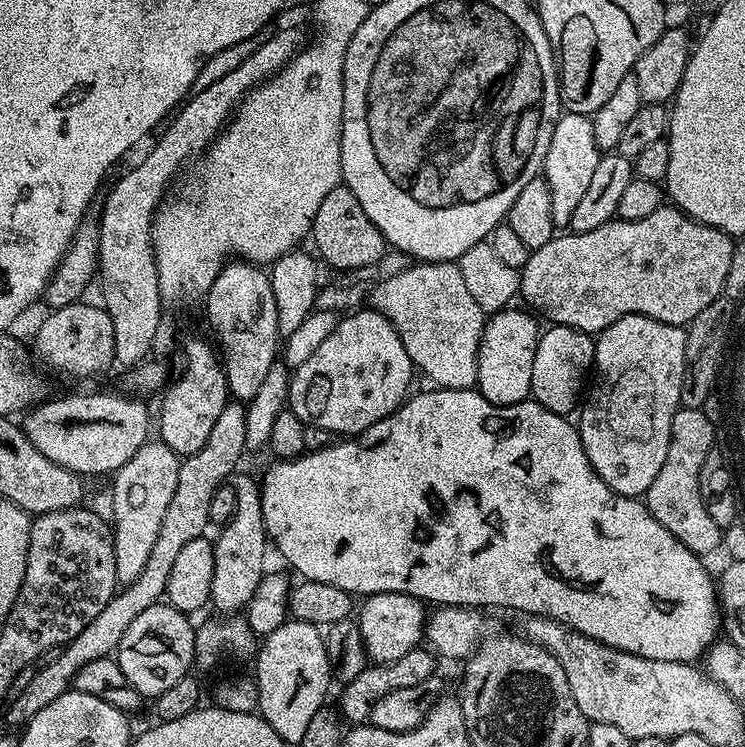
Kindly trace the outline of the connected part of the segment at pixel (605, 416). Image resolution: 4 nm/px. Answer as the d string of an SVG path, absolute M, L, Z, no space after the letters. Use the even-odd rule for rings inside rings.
M649 316L618 318L605 332L595 337L595 371L604 372L596 380L592 393L579 409L578 427L586 458L619 496L640 498L658 478L662 462L666 462L666 450L670 450L670 426L676 409L681 407L680 392L684 389L686 366L686 342L688 333L681 325L658 322Z

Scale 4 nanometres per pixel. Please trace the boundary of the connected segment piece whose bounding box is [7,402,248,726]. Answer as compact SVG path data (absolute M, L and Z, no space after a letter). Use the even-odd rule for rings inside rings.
M243 403L227 404L222 414L218 414L214 427L210 430L210 438L206 438L206 446L202 446L202 450L198 450L194 455L180 460L178 486L175 487L174 498L166 510L166 518L162 518L162 530L158 530L158 539L154 542L154 550L150 550L150 558L146 560L142 574L133 584L117 591L112 600L106 602L102 614L98 614L98 618L94 618L94 622L90 622L90 626L86 626L86 630L82 630L78 638L59 649L51 657L53 660L49 664L41 663L36 668L34 678L30 678L26 686L19 689L7 705L10 723L17 726L27 724L34 718L34 714L38 714L38 710L50 706L54 698L69 691L82 666L94 662L94 658L112 656L119 649L126 630L130 630L130 622L134 622L134 618L138 618L142 610L150 610L150 606L165 599L166 582L170 582L170 569L174 567L174 561L187 544L194 542L194 538L205 535L204 527L209 527L210 524L210 498L214 498L217 490L237 471L236 463L243 458L244 452L246 453L248 443L244 410Z

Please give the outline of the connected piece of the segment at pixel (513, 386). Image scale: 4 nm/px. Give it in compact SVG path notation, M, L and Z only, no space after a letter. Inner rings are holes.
M512 309L493 313L479 342L476 388L492 405L514 405L531 395L532 367L542 332L529 311Z

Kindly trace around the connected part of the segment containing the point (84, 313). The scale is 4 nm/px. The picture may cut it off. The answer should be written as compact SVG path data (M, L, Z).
M84 303L51 309L36 332L35 359L60 376L92 376L103 368L113 367L116 358L114 322L110 314L103 307Z

